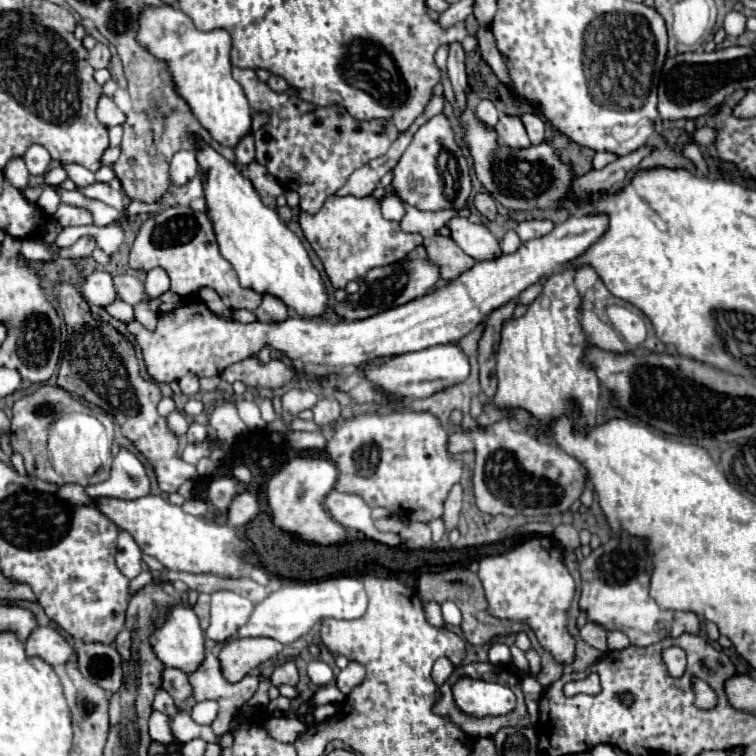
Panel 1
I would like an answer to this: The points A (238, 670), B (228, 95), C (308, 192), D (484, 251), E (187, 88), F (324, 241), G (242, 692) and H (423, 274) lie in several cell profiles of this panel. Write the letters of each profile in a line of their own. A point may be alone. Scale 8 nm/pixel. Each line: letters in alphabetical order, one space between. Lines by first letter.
A
B E
C
D
F
G
H

